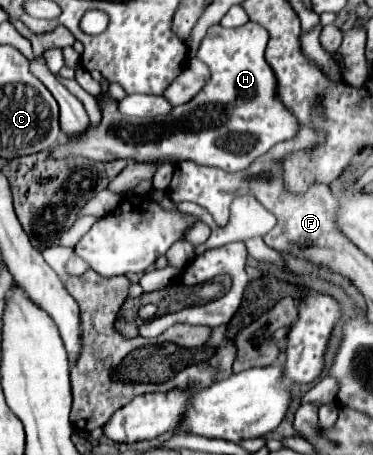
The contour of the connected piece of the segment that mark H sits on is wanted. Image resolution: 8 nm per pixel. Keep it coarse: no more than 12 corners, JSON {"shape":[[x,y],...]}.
{"shape":[[211,25],[211,79],[175,117],[99,125],[49,157],[191,159],[243,171],[299,121],[263,57],[267,29]]}

